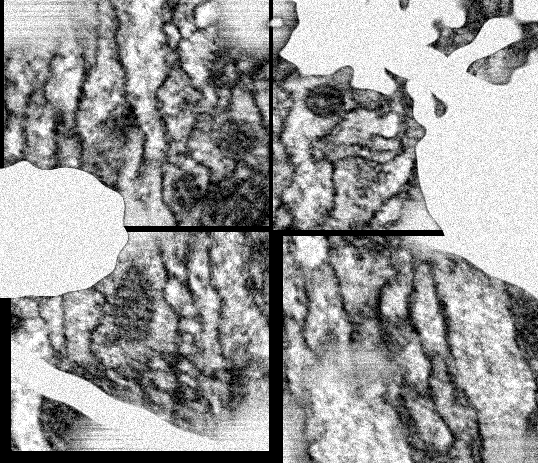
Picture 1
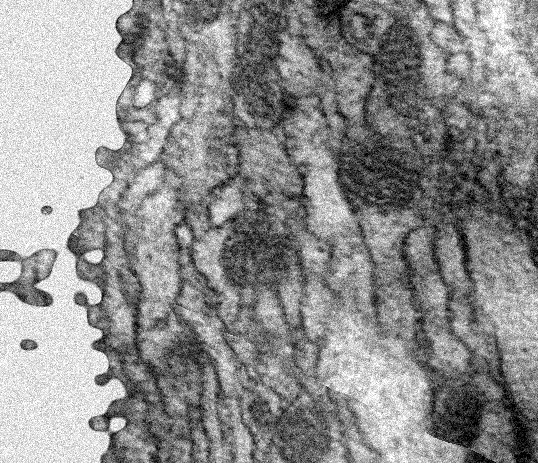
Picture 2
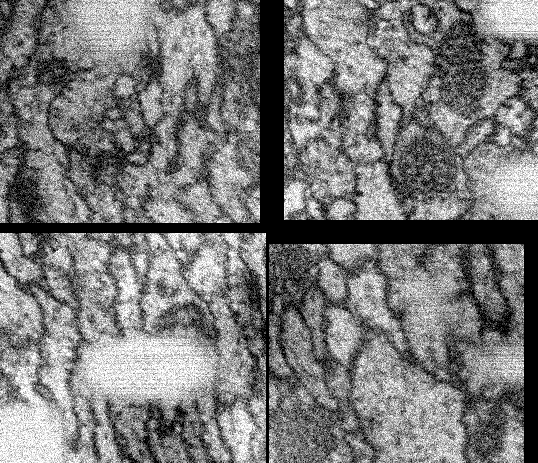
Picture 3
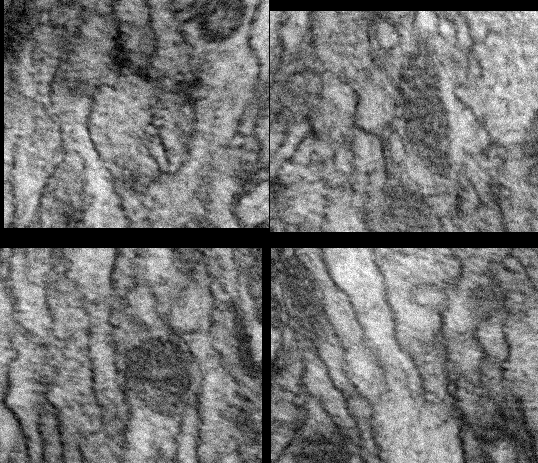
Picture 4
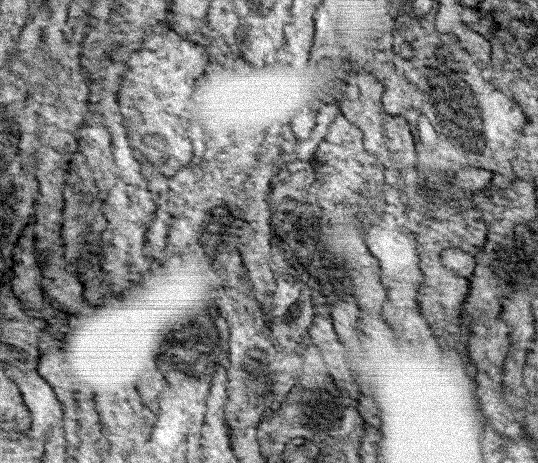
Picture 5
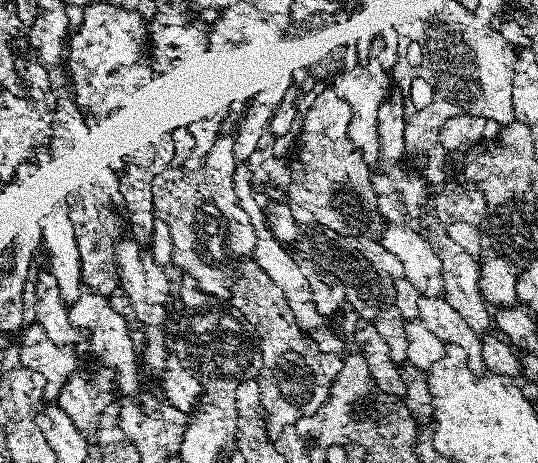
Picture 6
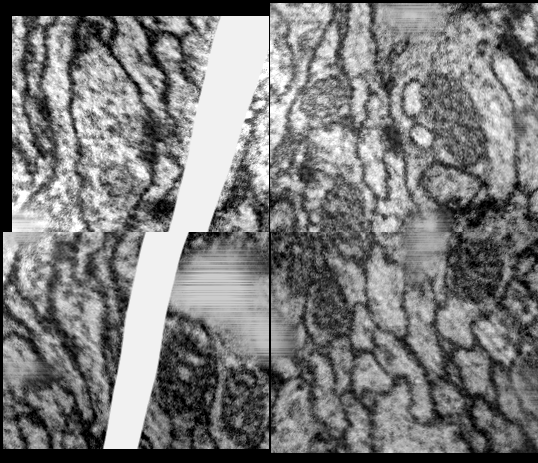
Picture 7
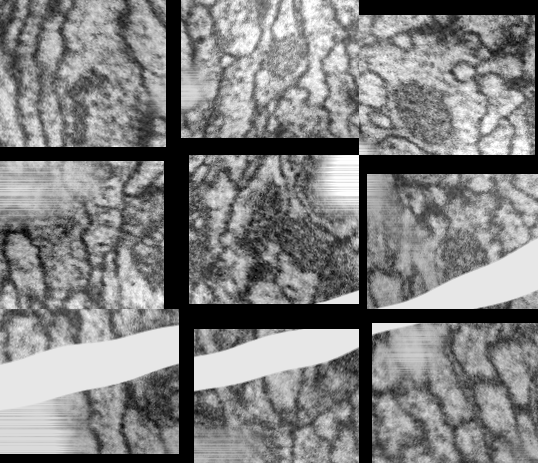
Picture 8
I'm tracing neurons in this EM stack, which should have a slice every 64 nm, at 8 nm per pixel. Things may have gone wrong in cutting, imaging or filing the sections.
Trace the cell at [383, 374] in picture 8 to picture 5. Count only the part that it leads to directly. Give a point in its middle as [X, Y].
[370, 294]

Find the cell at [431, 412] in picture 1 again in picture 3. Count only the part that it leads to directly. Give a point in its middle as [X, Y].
[479, 370]

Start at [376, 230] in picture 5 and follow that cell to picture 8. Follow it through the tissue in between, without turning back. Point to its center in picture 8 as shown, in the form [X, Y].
[389, 290]

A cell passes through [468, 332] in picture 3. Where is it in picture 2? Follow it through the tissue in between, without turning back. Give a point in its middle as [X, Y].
[434, 295]

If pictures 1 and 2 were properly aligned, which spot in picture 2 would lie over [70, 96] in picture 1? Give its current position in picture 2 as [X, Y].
[126, 330]

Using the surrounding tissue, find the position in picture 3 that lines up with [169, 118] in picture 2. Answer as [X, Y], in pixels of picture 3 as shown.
[152, 115]

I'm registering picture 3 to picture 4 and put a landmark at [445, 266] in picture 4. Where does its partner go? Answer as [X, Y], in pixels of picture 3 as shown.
[461, 202]

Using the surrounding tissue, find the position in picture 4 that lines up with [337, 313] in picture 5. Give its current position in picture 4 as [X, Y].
[327, 358]

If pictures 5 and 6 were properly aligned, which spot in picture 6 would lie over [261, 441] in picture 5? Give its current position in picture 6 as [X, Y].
[300, 438]

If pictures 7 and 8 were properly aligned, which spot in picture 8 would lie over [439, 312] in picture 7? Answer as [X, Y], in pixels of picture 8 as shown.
[450, 330]

